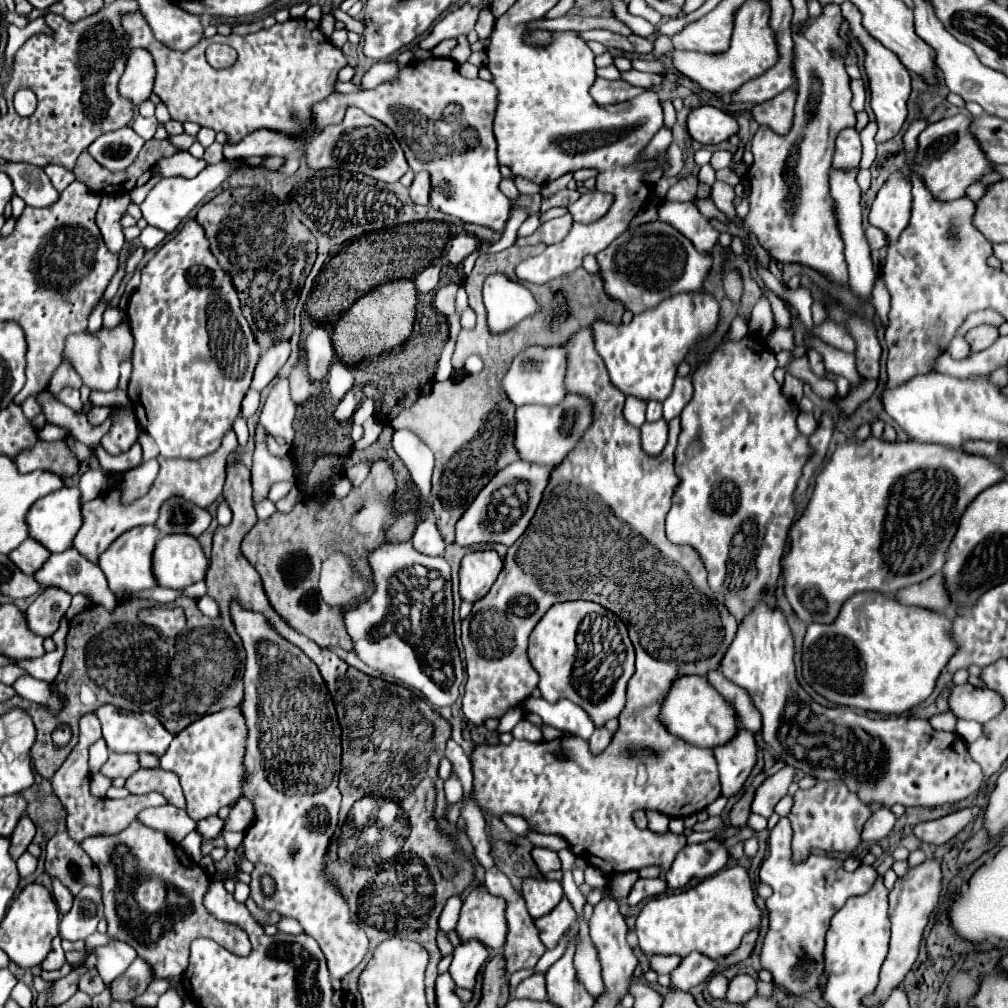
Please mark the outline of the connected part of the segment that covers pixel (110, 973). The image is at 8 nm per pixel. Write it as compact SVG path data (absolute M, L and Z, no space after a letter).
M111 941L109 945L95 947L93 949L97 957L97 971L101 979L109 985L113 979L117 979L125 969L131 965L131 961L137 957L135 949L125 941Z

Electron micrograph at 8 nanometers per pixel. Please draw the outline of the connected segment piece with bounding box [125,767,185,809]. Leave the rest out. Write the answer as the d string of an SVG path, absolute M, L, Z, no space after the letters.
M139 769L137 773L133 773L125 787L133 793L133 795L145 795L151 791L161 793L171 805L185 809L185 797L179 785L179 779L175 773L163 771L163 769Z

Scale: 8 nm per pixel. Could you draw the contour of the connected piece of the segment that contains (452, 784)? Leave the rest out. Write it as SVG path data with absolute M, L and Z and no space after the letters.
M451 775L451 779L445 783L445 795L449 803L459 803L459 799L463 799L463 787L455 775Z

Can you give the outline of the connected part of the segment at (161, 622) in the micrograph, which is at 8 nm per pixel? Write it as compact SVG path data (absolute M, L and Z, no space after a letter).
M163 607L141 609L139 621L159 629L165 637L176 637L185 629L187 623L181 607L175 607L175 609L163 609Z

